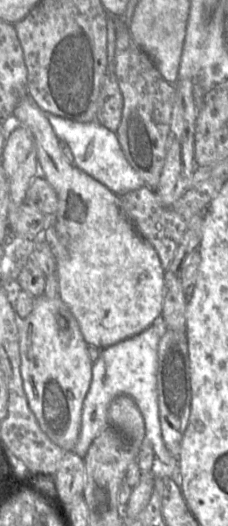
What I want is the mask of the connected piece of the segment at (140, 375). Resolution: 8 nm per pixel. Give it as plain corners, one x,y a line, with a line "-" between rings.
161,317
161,319
157,318
152,325
139,334
100,351
99,358
92,364
92,379
83,401
80,432
73,452
80,458
85,457
93,440
110,427
108,422
108,408
111,401
119,395
128,395
135,401
143,416
145,438
151,442
155,456
166,464
171,474
170,478
181,489
182,481
179,461
165,446
159,419
156,374
158,343
162,334
163,319

